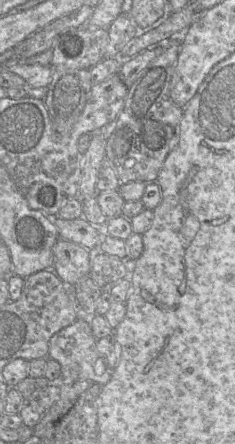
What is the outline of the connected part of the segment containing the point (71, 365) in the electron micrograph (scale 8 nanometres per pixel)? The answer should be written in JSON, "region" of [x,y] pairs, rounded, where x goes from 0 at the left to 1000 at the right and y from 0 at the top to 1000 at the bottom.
{"region":[[[332,716],[315,727],[234,750],[209,768],[204,806],[238,811],[260,824],[255,854],[366,854],[391,863],[447,867],[472,851],[481,831],[409,782],[383,723]]]}

